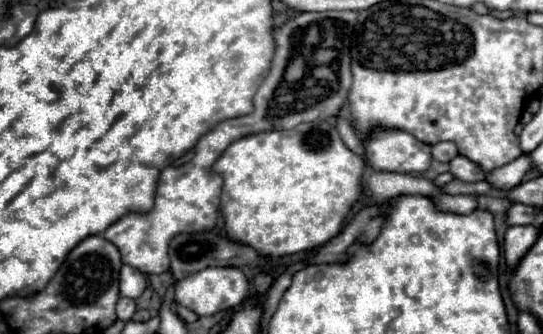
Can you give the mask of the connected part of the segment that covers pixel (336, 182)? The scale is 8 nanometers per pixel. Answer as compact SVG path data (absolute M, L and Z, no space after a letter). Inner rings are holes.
M315 121L297 125L289 131L243 137L225 149L225 153L213 165L213 171L223 177L221 207L227 237L239 245L253 247L261 255L283 257L313 251L341 233L349 209L361 195L359 183L365 173L365 161L343 143L331 123Z

